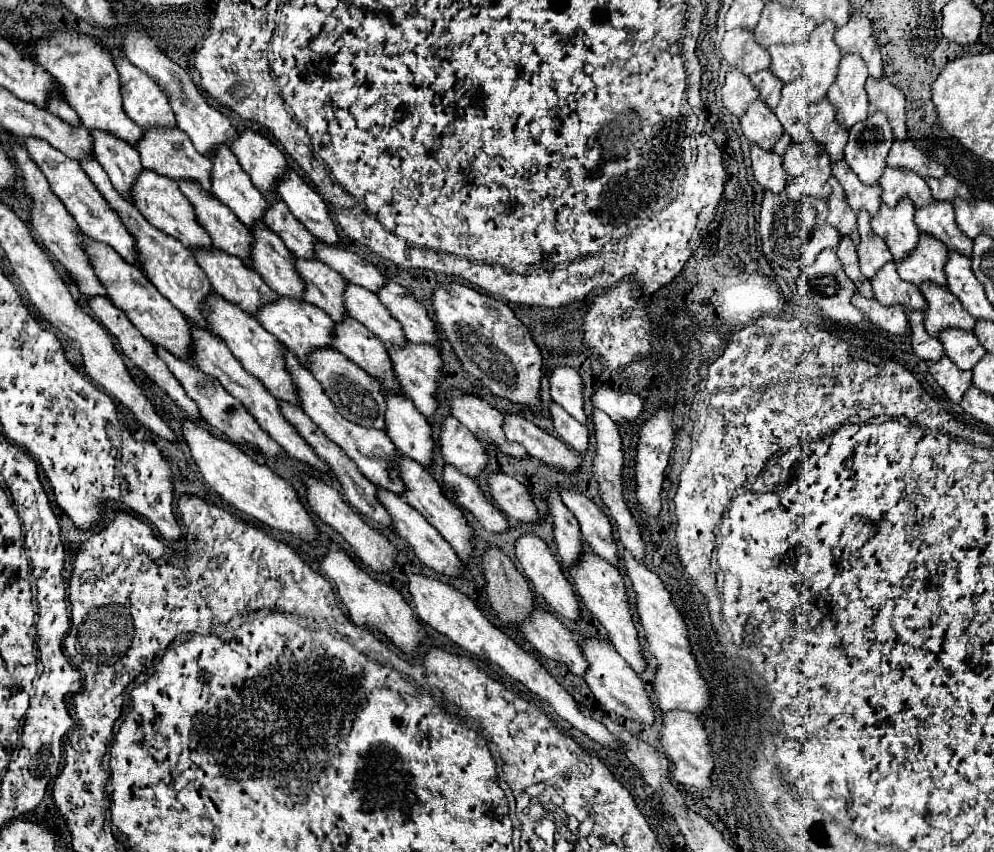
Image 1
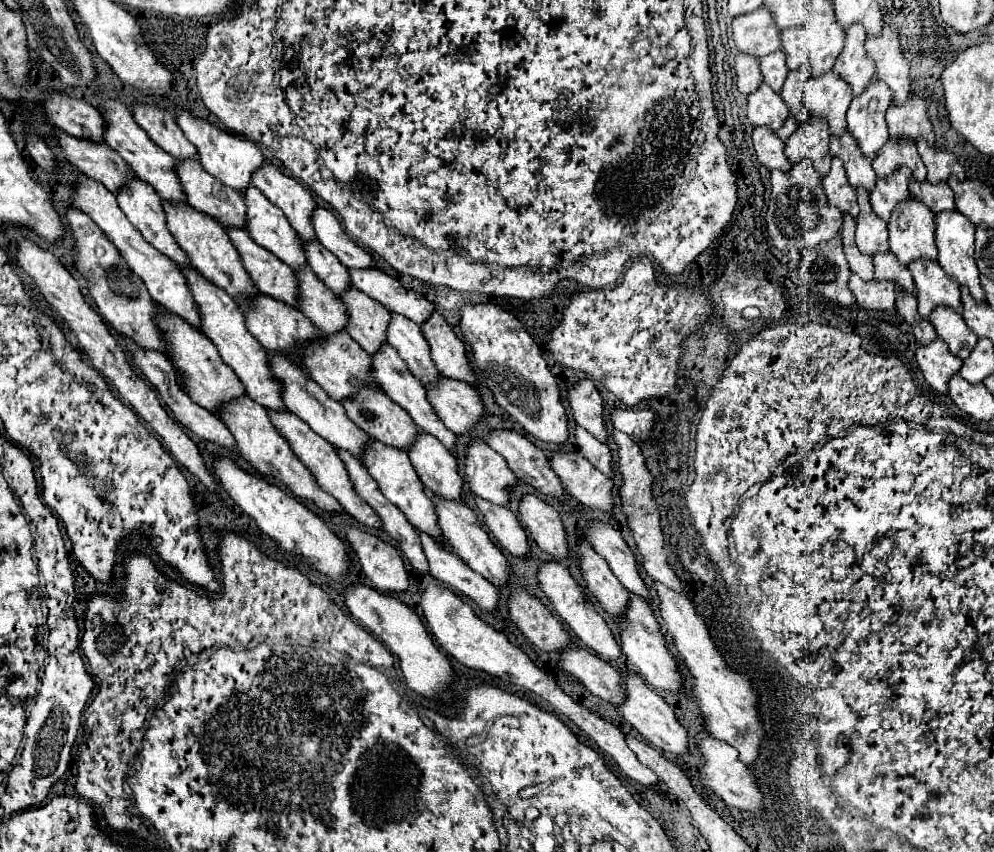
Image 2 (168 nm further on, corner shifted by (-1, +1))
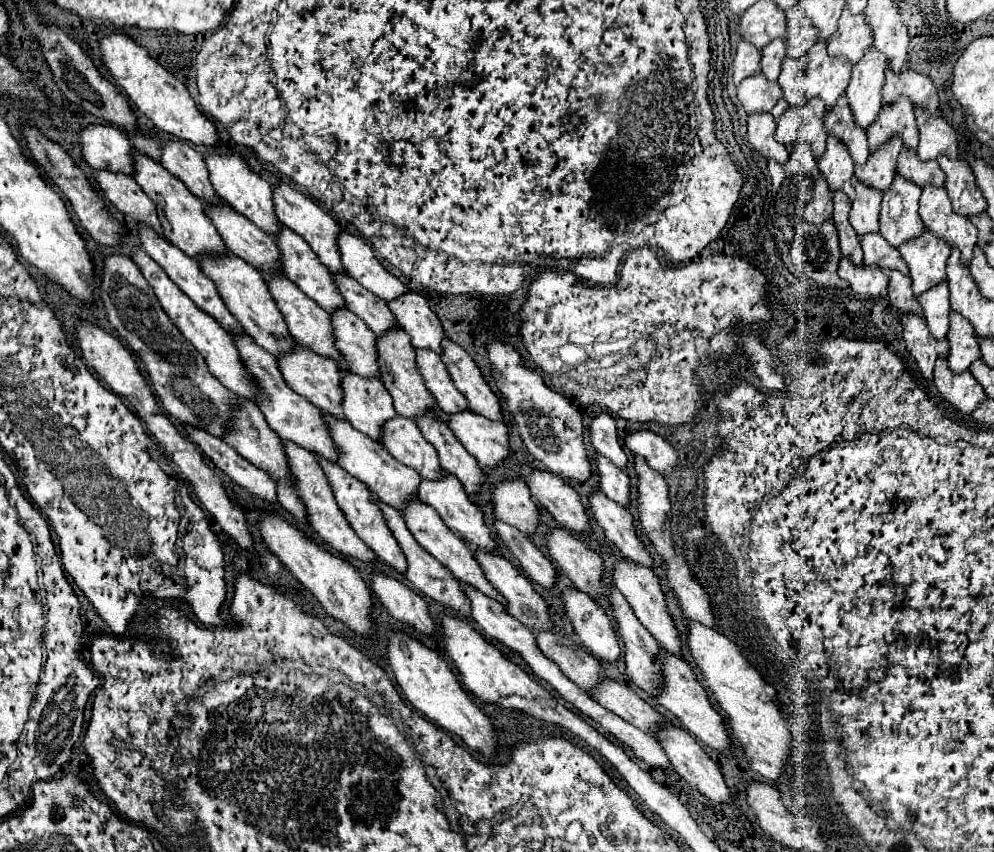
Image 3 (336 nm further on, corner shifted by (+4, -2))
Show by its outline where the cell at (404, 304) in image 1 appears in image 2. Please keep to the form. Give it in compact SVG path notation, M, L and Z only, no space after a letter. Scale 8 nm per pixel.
M434 313L424 327L420 327L426 341L430 343L432 349L432 361L436 363L438 371L444 377L456 379L456 381L464 381L468 383L472 389L478 389L478 377L470 367L468 355L466 355L466 347L464 343L454 335L454 331L450 329L450 325L444 321L444 317L440 313Z

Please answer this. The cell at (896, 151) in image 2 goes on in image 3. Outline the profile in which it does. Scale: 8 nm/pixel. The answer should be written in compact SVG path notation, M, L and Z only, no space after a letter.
M899 98L895 106L883 106L879 114L879 122L867 130L869 138L869 152L875 154L879 148L883 148L891 138L899 136L903 140L903 146L911 152L917 152L917 126L913 116L913 106L907 102L907 98Z

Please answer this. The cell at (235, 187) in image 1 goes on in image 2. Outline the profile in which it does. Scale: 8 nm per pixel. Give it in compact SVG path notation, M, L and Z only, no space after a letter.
M248 187L248 191L244 193L244 199L246 199L246 207L248 207L248 233L250 233L250 237L260 247L264 247L270 253L274 253L276 257L280 257L292 269L294 267L304 267L306 265L304 241L298 237L296 229L288 223L284 213L276 205L272 205L256 187Z

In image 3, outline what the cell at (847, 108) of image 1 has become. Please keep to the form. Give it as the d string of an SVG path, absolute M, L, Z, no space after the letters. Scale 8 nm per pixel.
M843 8L839 28L827 42L829 56L845 58L849 60L851 66L855 66L869 48L871 48L871 30L867 30L865 16L851 14L847 8Z

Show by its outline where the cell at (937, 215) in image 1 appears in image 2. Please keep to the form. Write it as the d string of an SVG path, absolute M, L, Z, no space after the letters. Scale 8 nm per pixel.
M910 179L910 195L918 201L926 203L930 211L952 211L954 209L954 195L948 183L928 183L928 181L916 181Z

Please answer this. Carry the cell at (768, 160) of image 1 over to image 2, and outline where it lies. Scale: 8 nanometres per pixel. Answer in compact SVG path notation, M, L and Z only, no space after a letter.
M756 127L752 133L752 141L754 141L756 157L764 167L768 167L770 171L772 169L790 171L792 165L784 155L784 143L774 131L768 131L768 127Z

